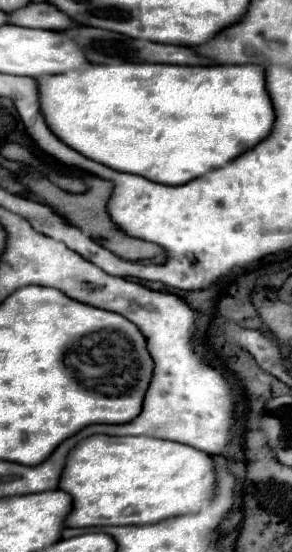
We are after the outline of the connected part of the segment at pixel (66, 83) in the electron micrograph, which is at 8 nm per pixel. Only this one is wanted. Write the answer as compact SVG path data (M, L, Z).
M91 64L91 68L83 68L83 72L67 72L67 76L39 76L39 100L43 100L43 116L47 116L47 124L51 124L51 132L63 140L63 144L71 144L75 152L83 152L91 160L99 160L99 164L107 164L109 168L141 174L151 182L161 184L187 184L189 180L205 174L211 168L219 168L239 154L247 152L255 144L259 144L273 128L275 112L271 108L269 94L265 90L265 74L261 66L241 64L215 64L215 66L169 66L169 64Z

